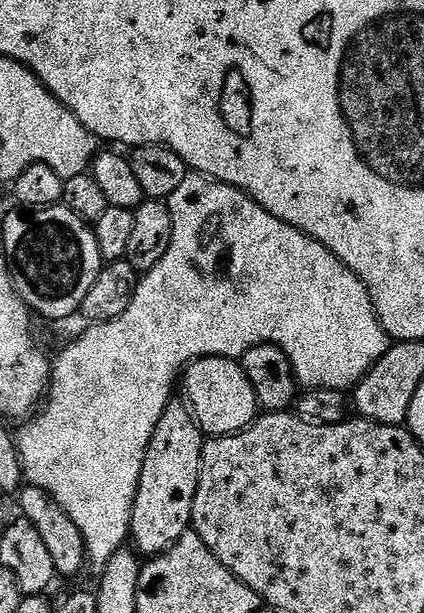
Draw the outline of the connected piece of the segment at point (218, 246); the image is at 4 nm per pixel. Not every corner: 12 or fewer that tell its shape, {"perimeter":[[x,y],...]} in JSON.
{"perimeter":[[193,171],[128,310],[52,361],[22,475],[107,565],[200,357],[257,345],[353,390],[390,348],[364,283]]}

